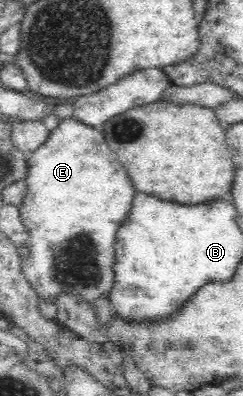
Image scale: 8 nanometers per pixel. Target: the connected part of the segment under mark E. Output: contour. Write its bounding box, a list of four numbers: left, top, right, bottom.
[20,117,136,308]

